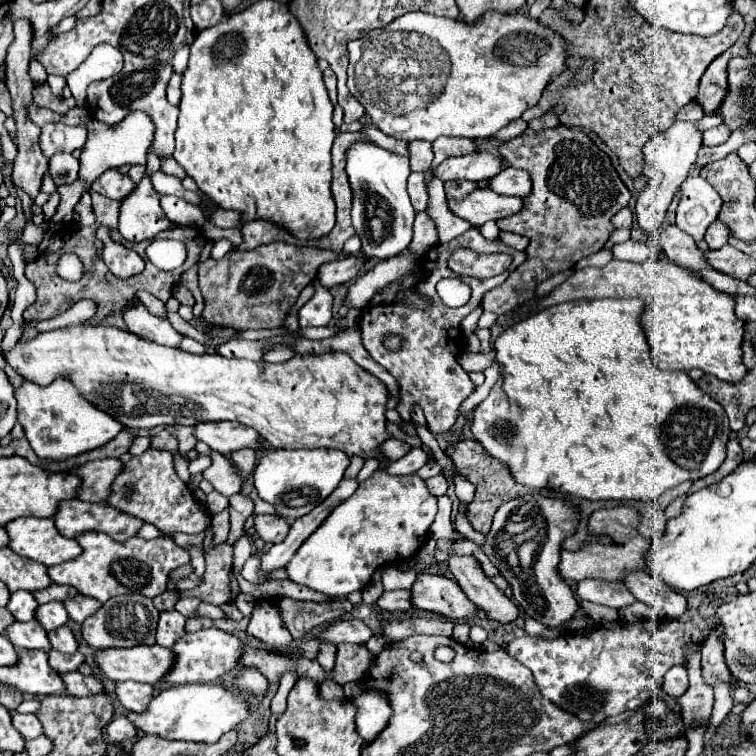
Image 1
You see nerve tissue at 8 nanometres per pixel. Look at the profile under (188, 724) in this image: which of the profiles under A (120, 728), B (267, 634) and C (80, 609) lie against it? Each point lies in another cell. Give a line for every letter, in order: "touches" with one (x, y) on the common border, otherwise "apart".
A: touches (130, 721)
B: apart
C: apart

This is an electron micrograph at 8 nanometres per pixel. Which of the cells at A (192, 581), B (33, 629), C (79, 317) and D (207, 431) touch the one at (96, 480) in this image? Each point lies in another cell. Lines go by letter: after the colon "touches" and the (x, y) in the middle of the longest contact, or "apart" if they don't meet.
A: apart
B: apart
C: apart
D: apart

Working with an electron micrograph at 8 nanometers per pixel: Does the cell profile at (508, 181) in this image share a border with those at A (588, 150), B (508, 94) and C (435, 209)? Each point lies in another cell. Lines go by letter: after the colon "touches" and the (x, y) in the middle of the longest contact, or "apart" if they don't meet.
A: touches (527, 173)
B: apart
C: apart

